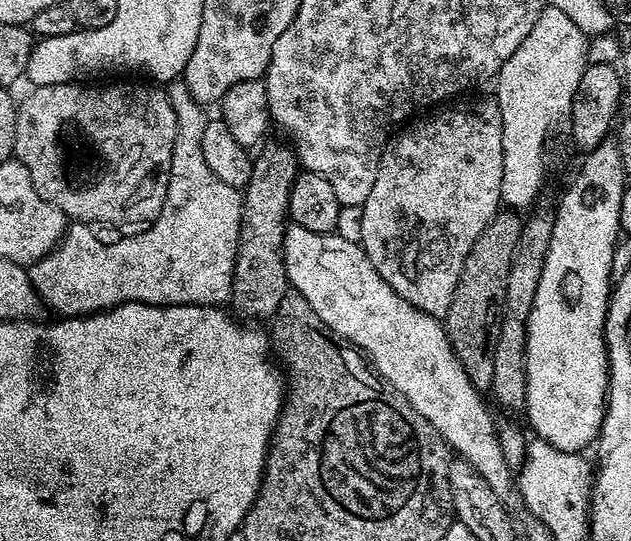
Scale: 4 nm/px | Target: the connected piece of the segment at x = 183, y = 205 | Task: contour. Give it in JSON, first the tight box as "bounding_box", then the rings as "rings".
{"bounding_box":[28,80,243,316],"rings":[[[174,80],[168,83],[167,93],[171,100],[171,108],[175,108],[177,117],[177,131],[175,132],[175,148],[171,152],[171,172],[169,173],[169,183],[167,184],[167,196],[163,208],[152,222],[144,227],[142,234],[133,234],[130,238],[121,238],[118,242],[100,242],[93,235],[94,227],[89,224],[73,224],[66,229],[65,237],[57,243],[56,248],[50,252],[46,258],[41,258],[38,262],[28,267],[29,278],[33,281],[33,286],[40,294],[42,303],[46,307],[51,306],[58,310],[56,313],[61,316],[84,316],[95,314],[98,310],[110,310],[112,306],[122,306],[125,302],[145,302],[149,306],[221,306],[230,301],[233,292],[233,273],[235,272],[235,256],[237,255],[237,245],[241,235],[241,204],[243,194],[238,187],[231,184],[223,184],[211,168],[207,168],[207,160],[203,160],[203,128],[207,121],[205,115],[206,107],[197,102],[191,96],[187,84],[183,80]]]}

